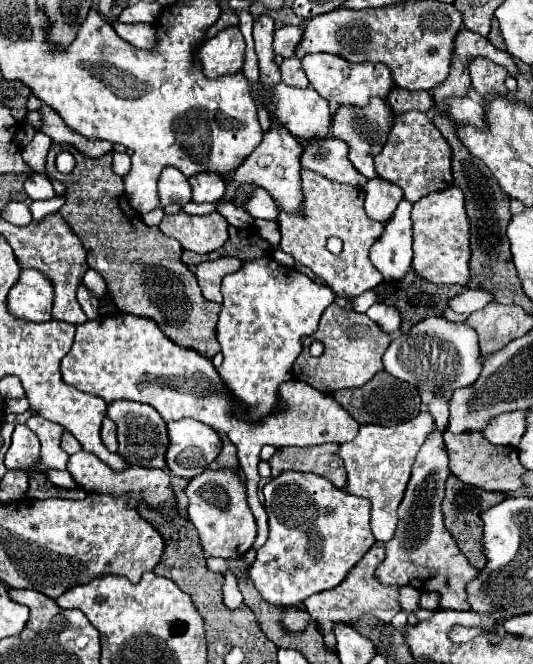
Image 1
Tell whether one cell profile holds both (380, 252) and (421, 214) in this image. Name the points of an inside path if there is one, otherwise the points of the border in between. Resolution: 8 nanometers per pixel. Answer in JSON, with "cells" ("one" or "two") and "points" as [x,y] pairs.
{"cells":"two","points":[[412,204],[412,248],[414,252],[412,268]]}

